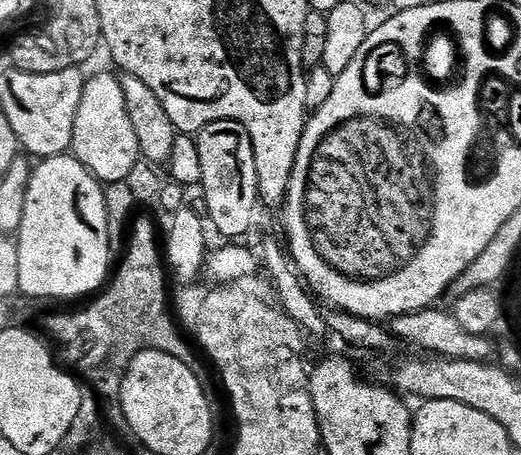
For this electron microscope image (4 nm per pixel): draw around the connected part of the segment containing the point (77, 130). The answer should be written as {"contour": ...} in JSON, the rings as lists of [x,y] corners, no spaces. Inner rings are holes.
{"contour":[[[112,74],[91,75],[83,88],[78,114],[74,120],[72,134],[71,155],[83,162],[89,161],[89,157],[96,161],[105,160],[105,181],[127,181],[131,170],[122,168],[122,160],[116,160],[116,152],[128,152],[128,154],[140,153],[138,138],[135,135],[134,126],[126,112],[125,96],[120,87],[120,78]]]}

